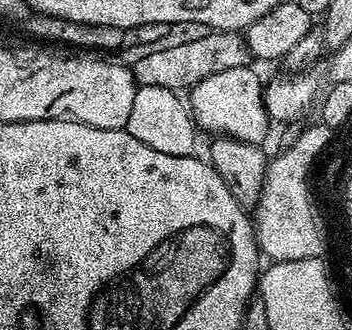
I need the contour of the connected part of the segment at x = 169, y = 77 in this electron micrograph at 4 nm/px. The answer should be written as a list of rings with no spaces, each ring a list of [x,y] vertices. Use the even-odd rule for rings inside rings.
[[[211,31],[206,37],[190,41],[178,47],[158,51],[143,56],[131,69],[140,86],[163,87],[183,92],[201,83],[208,76],[227,72],[230,68],[239,68],[250,63],[251,55],[246,47],[244,35],[240,31]]]

